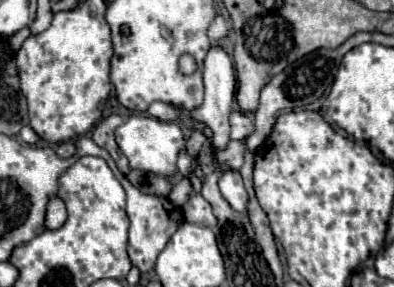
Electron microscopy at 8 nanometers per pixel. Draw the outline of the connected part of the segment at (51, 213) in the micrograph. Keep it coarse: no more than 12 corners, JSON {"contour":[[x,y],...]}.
{"contour":[[50,197],[46,205],[46,229],[66,223],[66,205],[60,197]]}

